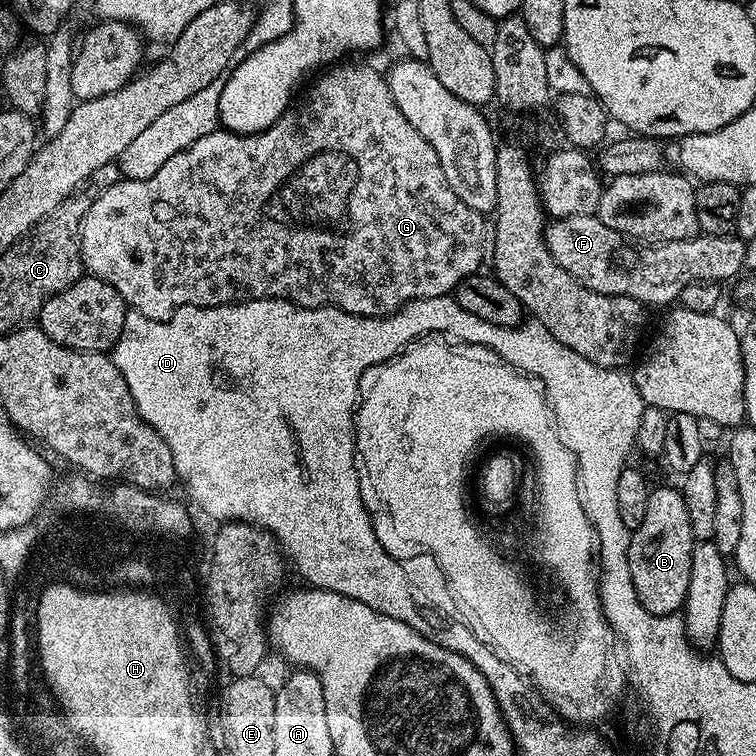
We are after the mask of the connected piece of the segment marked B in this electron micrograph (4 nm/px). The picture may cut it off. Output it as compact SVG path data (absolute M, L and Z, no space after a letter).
M653 487L648 494L642 526L632 532L628 551L630 578L636 597L652 616L671 616L683 609L690 584L693 547L683 495L677 489L675 492L672 488Z

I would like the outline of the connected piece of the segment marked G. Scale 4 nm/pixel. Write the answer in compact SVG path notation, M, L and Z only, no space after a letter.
M348 64L345 68L340 67L336 66L325 71L323 73L325 76L313 86L312 93L300 105L297 103L295 106L289 107L288 111L276 123L268 127L265 132L252 132L248 136L242 136L238 132L227 130L211 132L206 134L206 138L198 138L198 142L194 142L186 150L174 154L174 158L170 158L170 162L166 162L166 166L162 166L162 170L158 170L158 174L154 174L145 180L126 180L122 178L114 186L103 189L99 193L100 197L97 195L93 199L91 206L86 210L84 221L80 224L80 258L83 267L91 275L106 281L110 286L114 286L114 290L118 290L118 294L122 294L125 304L128 305L131 311L142 314L151 320L169 320L177 308L184 308L188 304L193 304L199 308L213 308L223 304L240 304L244 300L288 300L292 304L297 304L300 308L340 308L342 311L355 316L388 316L391 312L396 312L403 304L410 303L411 300L449 295L456 285L461 284L465 278L477 275L481 271L480 263L483 260L485 263L486 260L486 253L482 246L485 217L474 211L470 206L466 206L466 202L462 202L462 198L458 198L458 194L454 194L454 190L450 190L450 182L446 182L446 174L442 174L442 162L438 162L438 154L434 154L434 146L430 146L430 142L426 142L426 138L422 138L422 134L418 134L418 130L414 130L414 126L410 126L410 122L406 122L402 110L398 110L398 106L390 94L387 79L381 73L379 76L372 68L359 68L356 64Z

